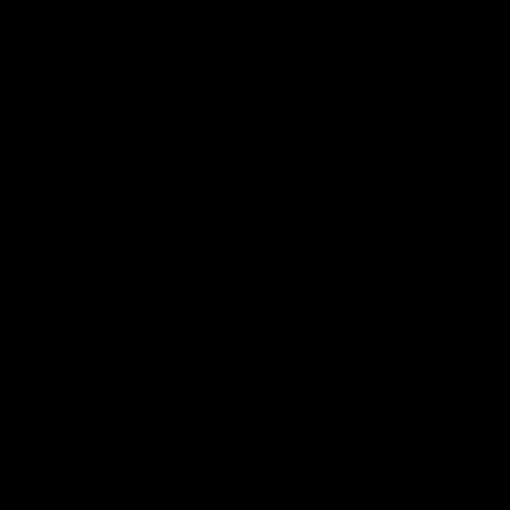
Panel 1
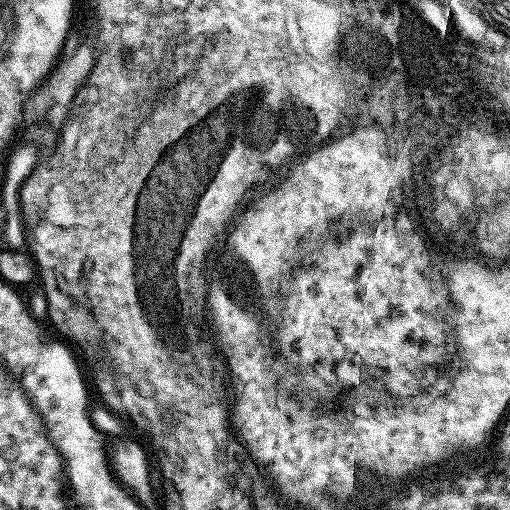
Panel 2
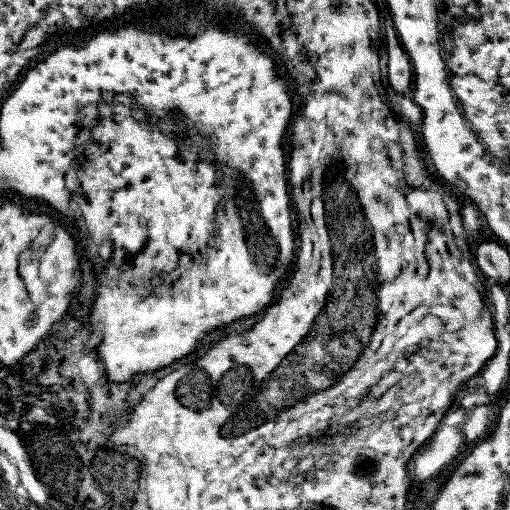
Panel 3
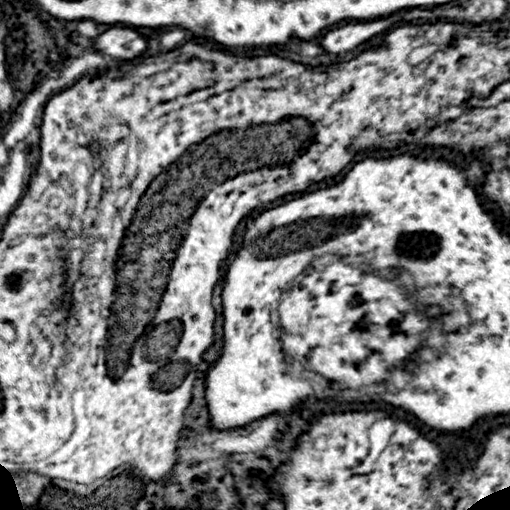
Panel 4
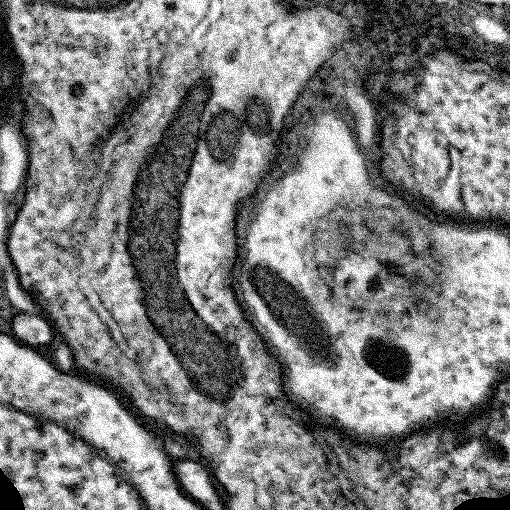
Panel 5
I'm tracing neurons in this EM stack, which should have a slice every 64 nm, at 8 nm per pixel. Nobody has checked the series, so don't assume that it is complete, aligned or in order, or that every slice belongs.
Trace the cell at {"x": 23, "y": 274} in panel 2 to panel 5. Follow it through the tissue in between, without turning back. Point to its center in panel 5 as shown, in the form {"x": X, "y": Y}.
{"x": 35, "y": 330}

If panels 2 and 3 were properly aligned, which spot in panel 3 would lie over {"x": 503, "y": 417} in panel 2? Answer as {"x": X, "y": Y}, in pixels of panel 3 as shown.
{"x": 30, "y": 64}

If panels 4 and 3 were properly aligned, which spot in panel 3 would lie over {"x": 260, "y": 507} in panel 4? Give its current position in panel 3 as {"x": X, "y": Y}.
{"x": 31, "y": 379}

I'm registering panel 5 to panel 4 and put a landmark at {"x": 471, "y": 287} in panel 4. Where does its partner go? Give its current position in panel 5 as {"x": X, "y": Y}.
{"x": 448, "y": 354}

